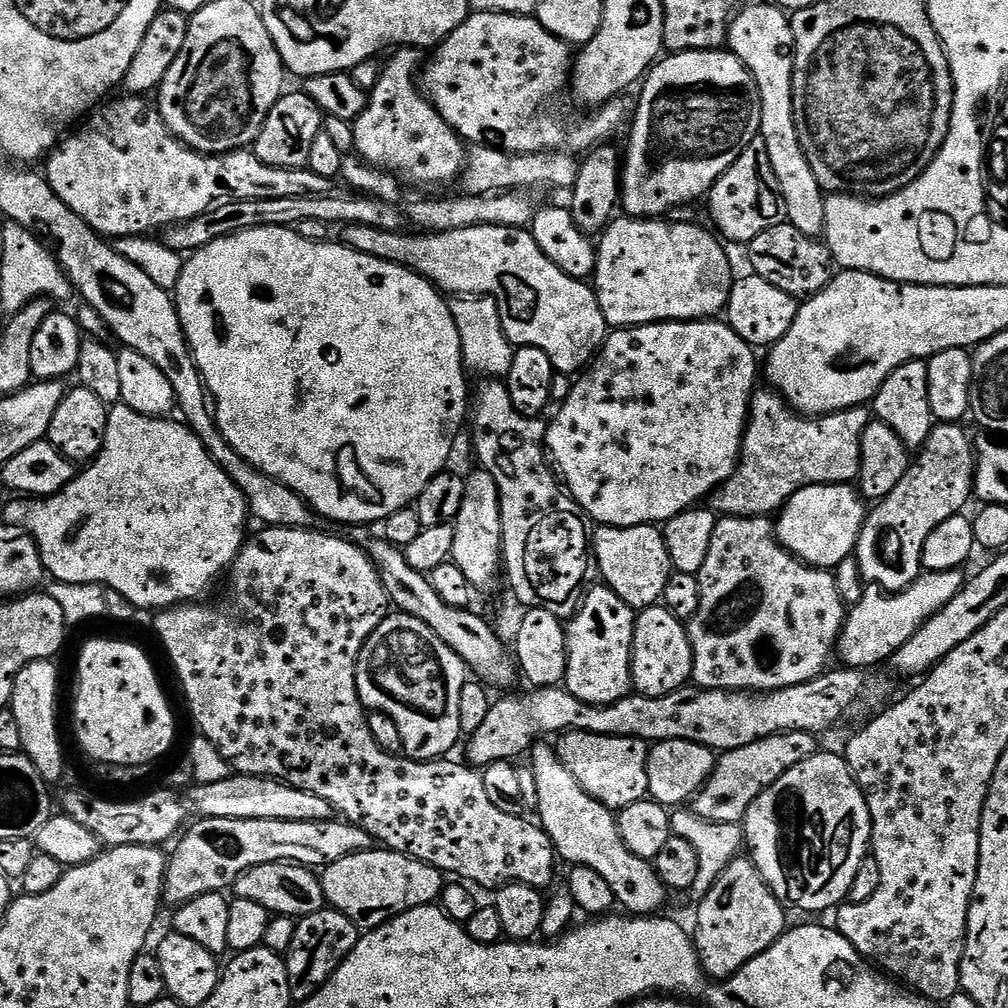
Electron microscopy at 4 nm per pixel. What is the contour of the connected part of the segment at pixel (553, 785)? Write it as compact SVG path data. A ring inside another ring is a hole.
M537 742L533 744L530 749L531 756L530 767L534 782L537 783L538 792L538 802L535 807L535 811L540 812L538 823L543 828L544 833L552 839L552 847L557 857L561 861L569 860L569 865L589 868L595 870L598 874L602 874L602 878L606 878L610 890L614 890L616 903L621 909L623 907L629 908L632 911L629 913L640 918L648 918L659 913L656 911L663 906L664 895L666 895L664 884L658 878L655 867L649 861L638 858L634 854L630 854L630 850L626 850L626 846L618 834L613 809L594 798L590 798L586 794L586 790L582 790L582 786L578 786L574 774L570 774L570 770L566 770L566 766L560 761L560 757L557 756L555 747L551 743Z

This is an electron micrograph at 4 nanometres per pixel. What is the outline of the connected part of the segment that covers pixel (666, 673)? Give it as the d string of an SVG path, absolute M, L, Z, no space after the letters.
M663 606L645 608L636 617L632 639L632 687L642 696L678 692L692 678L692 647L685 621Z

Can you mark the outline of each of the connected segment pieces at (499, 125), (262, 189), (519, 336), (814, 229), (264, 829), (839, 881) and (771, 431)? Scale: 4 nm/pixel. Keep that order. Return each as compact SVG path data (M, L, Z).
M473 11L466 22L462 22L454 34L444 39L431 56L432 61L429 64L427 61L422 72L423 91L440 117L460 135L461 140L472 146L501 148L513 156L530 156L563 153L567 149L564 147L573 140L571 151L584 154L603 145L607 141L605 139L623 124L625 127L630 116L630 108L623 104L623 99L617 98L589 111L592 113L581 120L564 120L556 99L563 88L565 91L569 87L574 52L566 41L559 40L550 34L550 30L543 28L535 15L511 16L501 12Z
M128 94L123 98L125 100L116 100L113 104L108 104L109 102L101 103L75 131L68 134L73 134L73 136L65 135L61 139L60 143L52 149L46 160L46 165L48 164L46 179L49 186L54 190L54 194L58 194L58 198L62 198L62 202L66 202L66 206L70 206L70 210L74 210L74 214L78 214L93 230L99 232L105 238L147 236L155 233L155 228L157 230L163 230L172 227L173 224L181 224L184 220L198 218L198 214L206 214L206 210L210 210L218 204L228 204L231 200L245 200L246 198L306 198L307 196L333 195L333 181L322 178L322 174L314 174L308 168L275 168L274 166L266 166L266 162L259 160L256 157L255 151L252 150L221 152L219 154L196 152L193 148L188 148L183 142L172 135L172 131L164 125L164 119L160 117L159 111L153 105L151 108L144 101L147 99L141 98L136 94Z
M350 224L343 232L343 243L349 248L409 268L410 271L417 272L435 284L441 293L451 294L456 298L491 296L492 301L498 306L502 330L510 343L516 348L542 350L552 360L552 367L557 373L573 374L572 372L579 373L587 369L608 338L610 326L602 314L595 287L591 283L562 274L562 270L558 270L558 266L554 266L554 262L550 262L550 258L542 254L538 242L534 242L527 227L484 224L452 229L449 232L413 234L408 230L386 232L372 226Z
M775 3L772 4L752 4L749 8L747 6L741 7L728 25L726 44L730 51L748 67L754 82L758 86L758 94L760 95L759 139L764 141L770 158L770 166L774 170L774 178L778 178L778 186L784 199L784 215L787 223L793 224L798 230L802 230L802 234L820 238L824 235L824 223L826 222L826 206L824 205L826 193L821 188L818 178L814 178L814 170L810 166L810 162L806 162L806 154L800 145L798 130L794 122L792 72L796 69L794 59L796 39L792 33L792 21L789 13Z
M200 818L195 822L197 824L188 833L185 831L179 837L179 840L181 839L180 845L173 850L172 856L170 852L167 857L168 869L164 871L164 895L162 897L165 905L179 906L202 894L224 892L231 889L235 885L236 879L254 866L301 864L304 868L323 870L342 858L369 851L374 844L372 836L366 834L366 830L349 824L343 818L319 820L318 822L282 822L266 818L250 818L249 820L239 820L238 818L210 818L206 820Z
M824 750L786 770L774 786L752 803L744 815L742 827L747 855L768 883L770 891L781 904L800 912L824 912L827 908L843 905L848 899L854 874L858 874L858 866L862 866L865 856L869 855L872 842L872 815L864 791L856 785L843 755L836 753L835 756Z
M775 390L757 391L752 397L750 405L750 415L748 424L744 427L744 441L740 447L740 461L736 463L736 469L731 478L726 483L721 484L710 497L711 511L719 514L721 517L726 516L766 516L771 517L773 514L779 513L784 507L784 503L789 500L798 490L802 490L806 486L814 486L815 484L852 484L860 475L860 455L862 454L862 434L868 429L870 423L870 412L867 407L847 408L845 412L832 412L828 416L819 418L809 418L801 416L799 412L793 412L792 407L788 405L787 400Z

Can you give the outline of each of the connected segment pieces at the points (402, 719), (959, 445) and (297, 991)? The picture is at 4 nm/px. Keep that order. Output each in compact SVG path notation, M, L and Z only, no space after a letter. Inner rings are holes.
M399 610L393 611L370 634L370 638L362 646L362 654L356 663L356 689L365 709L369 713L386 714L398 726L398 734L402 734L403 755L417 762L439 760L447 757L448 752L462 736L458 726L458 698L462 695L462 686L470 678L467 666L418 618L408 616Z
M937 423L932 433L928 435L924 447L919 449L917 456L920 457L917 460L915 457L914 463L902 478L902 482L898 482L898 486L890 490L888 497L873 507L876 508L873 512L871 509L865 515L854 553L865 585L877 584L889 594L901 592L903 588L910 587L922 574L922 546L926 546L926 538L930 538L932 531L942 526L946 518L961 515L965 511L964 503L968 499L970 501L973 499L976 467L974 440L971 440L960 427L959 423Z
M331 906L303 917L296 926L292 951L286 956L293 1001L299 1002L315 994L336 973L338 966L342 966L342 962L348 957L350 950L354 950L361 935L361 929L356 927L353 920Z

